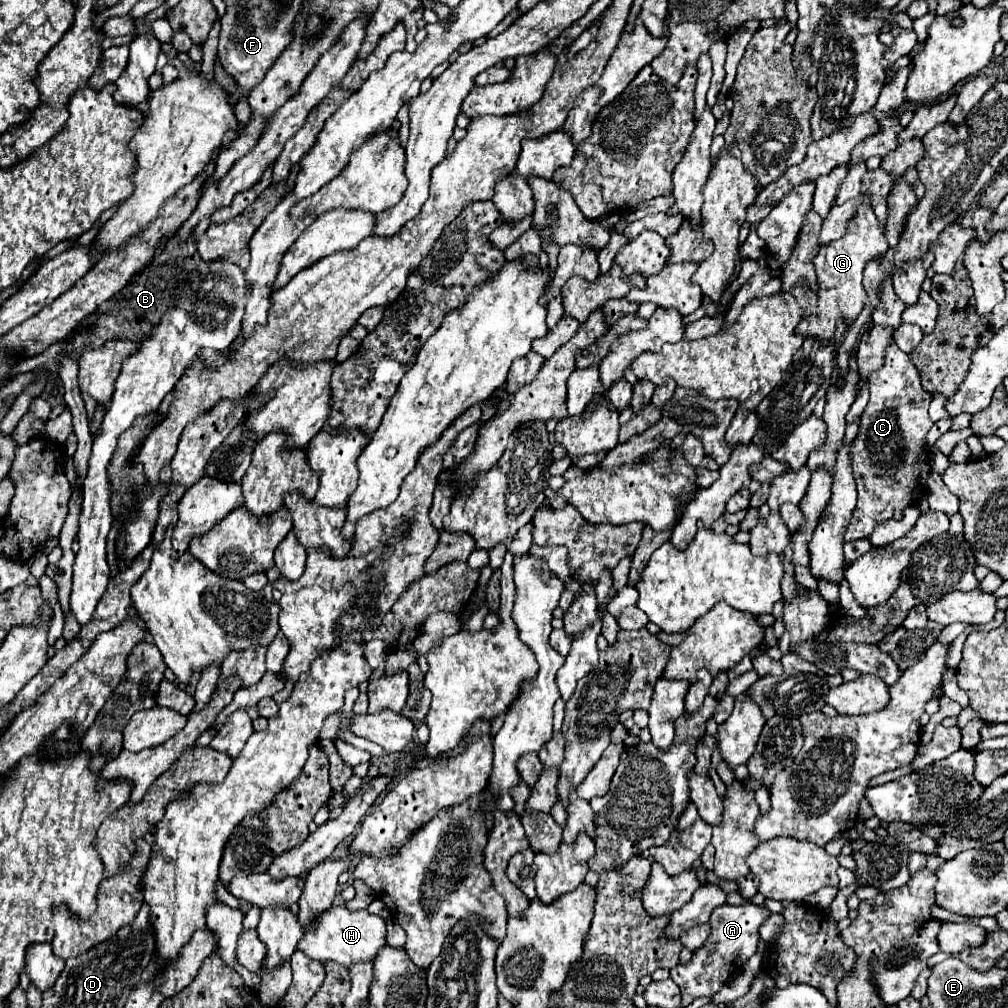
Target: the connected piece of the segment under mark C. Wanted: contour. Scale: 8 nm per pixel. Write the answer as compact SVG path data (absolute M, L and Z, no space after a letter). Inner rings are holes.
M891 344L885 354L885 366L869 376L869 404L861 414L859 434L851 444L851 466L857 480L857 506L845 530L845 542L869 538L877 524L917 504L927 490L931 472L929 448L925 436L933 426L927 416L931 394L921 386L919 372L911 358Z

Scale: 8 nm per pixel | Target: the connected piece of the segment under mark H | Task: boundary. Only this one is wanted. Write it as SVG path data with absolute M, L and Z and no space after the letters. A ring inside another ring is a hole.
M333 906L331 910L327 910L327 914L323 914L323 918L319 918L315 930L305 932L299 942L299 950L315 958L317 962L337 962L349 970L357 962L373 962L379 950L387 944L385 936L385 922L379 916L369 914L367 910L349 912L345 906Z

